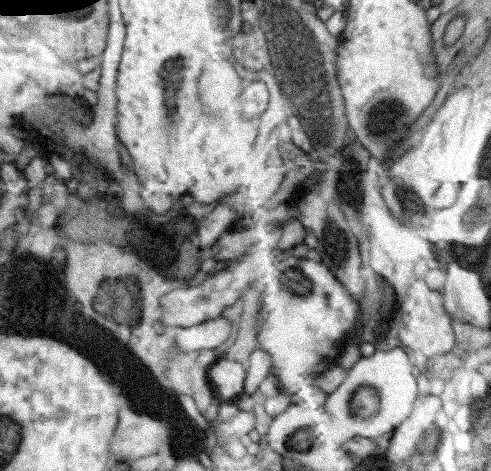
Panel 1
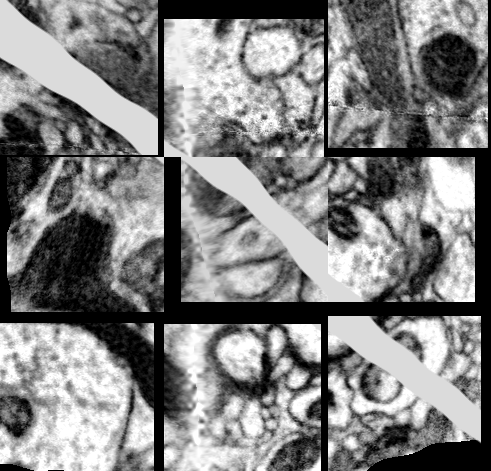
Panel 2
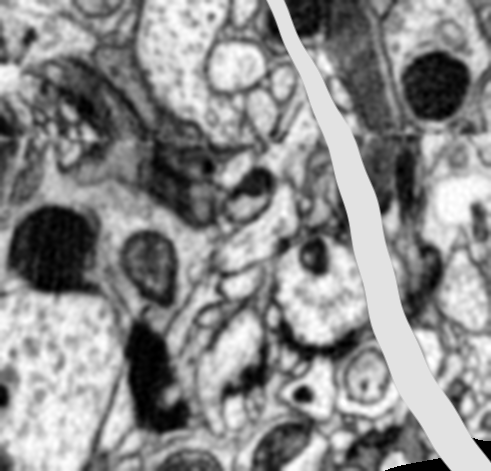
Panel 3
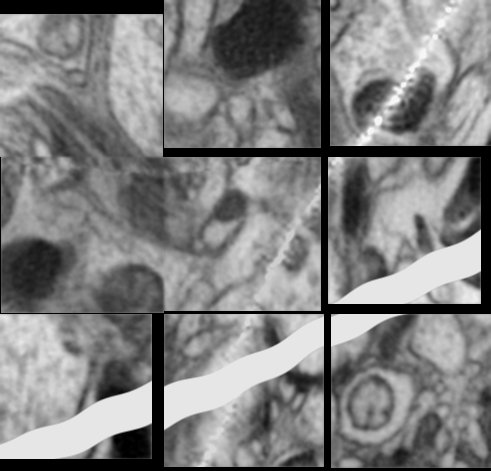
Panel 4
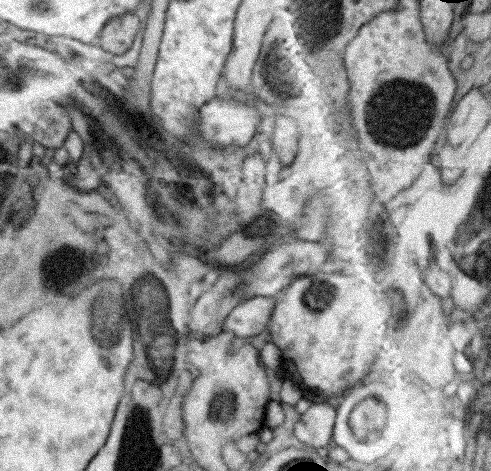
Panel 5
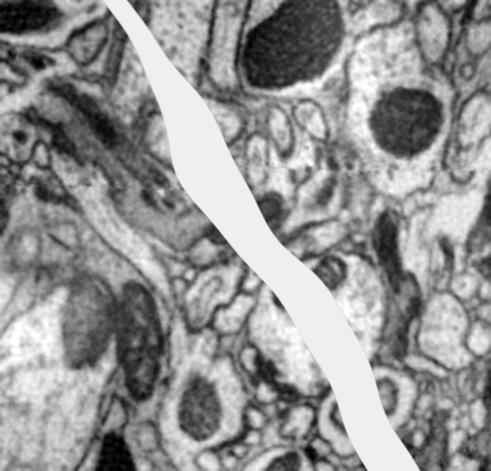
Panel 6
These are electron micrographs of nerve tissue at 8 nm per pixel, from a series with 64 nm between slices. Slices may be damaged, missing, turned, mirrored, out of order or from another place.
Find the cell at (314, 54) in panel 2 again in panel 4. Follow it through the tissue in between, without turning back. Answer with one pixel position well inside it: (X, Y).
(240, 108)

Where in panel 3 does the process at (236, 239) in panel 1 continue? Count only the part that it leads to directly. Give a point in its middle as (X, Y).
(242, 207)

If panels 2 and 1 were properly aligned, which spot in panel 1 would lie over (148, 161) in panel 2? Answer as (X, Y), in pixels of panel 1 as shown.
(101, 197)

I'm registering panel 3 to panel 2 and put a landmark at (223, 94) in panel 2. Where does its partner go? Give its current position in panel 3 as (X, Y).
(186, 97)

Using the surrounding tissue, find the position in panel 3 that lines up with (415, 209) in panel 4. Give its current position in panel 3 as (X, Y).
(471, 196)

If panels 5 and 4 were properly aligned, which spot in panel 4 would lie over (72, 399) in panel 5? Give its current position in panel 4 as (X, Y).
(36, 382)

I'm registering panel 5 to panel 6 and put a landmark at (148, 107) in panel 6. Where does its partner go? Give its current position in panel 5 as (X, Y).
(189, 100)

